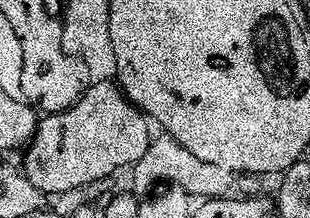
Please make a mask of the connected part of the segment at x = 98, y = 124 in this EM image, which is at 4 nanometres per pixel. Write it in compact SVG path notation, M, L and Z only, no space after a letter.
M101 85L93 89L80 108L69 116L56 117L52 121L41 121L27 148L24 150L23 172L39 191L52 193L73 193L84 185L93 185L121 168L136 165L151 140L151 128L141 110L130 108L122 101L115 89Z

